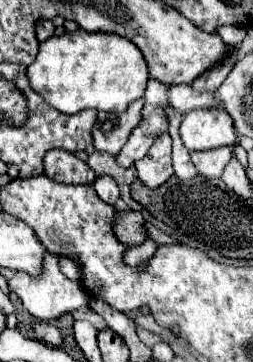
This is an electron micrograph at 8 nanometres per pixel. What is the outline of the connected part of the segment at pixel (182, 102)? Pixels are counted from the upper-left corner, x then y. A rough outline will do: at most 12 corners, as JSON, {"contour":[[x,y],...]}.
{"contour":[[171,85],[169,103],[183,115],[217,107],[213,93]]}

